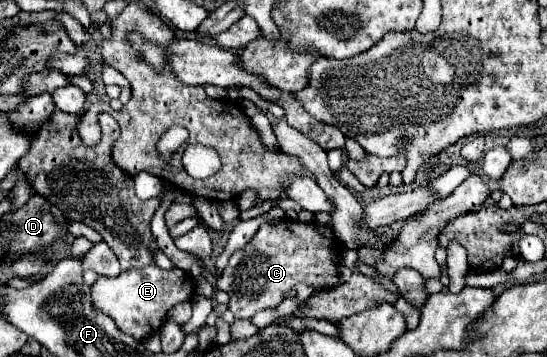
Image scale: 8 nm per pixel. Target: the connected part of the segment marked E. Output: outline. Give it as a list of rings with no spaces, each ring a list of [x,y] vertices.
[[[149,264],[145,268],[125,270],[115,278],[101,276],[91,286],[91,294],[93,294],[95,306],[111,314],[119,330],[123,330],[125,334],[131,334],[133,338],[143,340],[145,336],[149,336],[151,332],[159,330],[165,324],[165,314],[171,306],[179,302],[187,302],[193,296],[193,280],[181,268],[163,270],[155,264]]]

